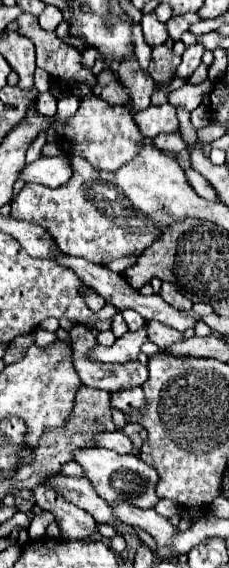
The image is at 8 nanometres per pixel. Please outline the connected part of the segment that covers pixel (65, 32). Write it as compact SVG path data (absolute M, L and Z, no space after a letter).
M65 19L59 23L59 27L55 29L55 33L59 35L59 39L61 39L61 41L69 41L69 45L73 45L79 53L83 53L83 51L85 51L85 47L81 47L81 43L77 43L77 39L73 39L73 37L69 35L69 23L65 23Z

